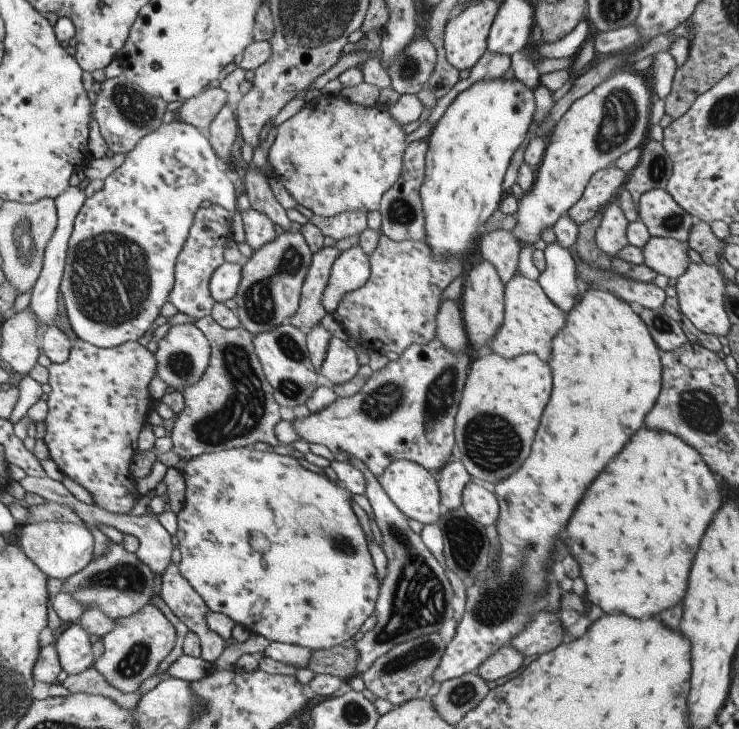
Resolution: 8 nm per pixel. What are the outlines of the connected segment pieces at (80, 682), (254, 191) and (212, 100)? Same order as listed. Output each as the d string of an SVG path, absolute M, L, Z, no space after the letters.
M94 664L84 670L84 672L68 675L62 683L71 693L88 693L91 695L100 695L104 698L115 701L120 708L133 711L140 700L140 694L136 691L133 693L123 693L120 689L113 687L104 676L96 670Z
M248 165L245 172L245 193L248 195L252 208L269 216L274 224L282 226L285 231L291 230L291 221L286 215L286 209L276 200L268 178L265 174Z
M216 84L210 86L198 96L184 101L178 109L182 121L203 130L208 128L215 116L222 110L222 107L231 100L232 96L220 89Z

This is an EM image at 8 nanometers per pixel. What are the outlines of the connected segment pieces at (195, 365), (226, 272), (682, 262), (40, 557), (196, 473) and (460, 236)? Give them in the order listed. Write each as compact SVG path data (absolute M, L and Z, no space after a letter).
M176 324L169 328L168 333L159 341L159 347L155 352L157 358L157 372L168 389L183 392L193 385L204 374L211 357L211 346L207 336L194 324Z
M238 263L221 264L209 280L209 291L216 303L235 298L241 281L241 266Z
M650 237L643 246L646 266L668 278L682 276L691 263L688 258L689 243L672 237Z
M50 521L27 523L18 527L17 534L24 554L49 578L65 581L93 559L94 539L82 525Z
M251 446L226 449L213 453L202 453L191 458L180 473L185 479L185 501L177 513L178 547L181 554L179 571L191 587L204 599L210 611L224 613L235 624L241 624L251 634L260 634L271 641L290 643L309 648L310 651L329 649L350 640L366 619L375 611L375 604L381 587L368 551L367 537L351 507L352 494L342 484L328 475L306 469L292 455L280 455L269 451L259 451Z
M502 76L475 82L463 90L433 126L427 142L425 177L420 187L427 234L425 242L433 255L440 255L443 260L452 255L461 259L477 245L477 234L482 234L485 222L498 210L504 198L503 178L510 163L514 162L516 150L527 137L534 113L535 92L516 77L507 80Z

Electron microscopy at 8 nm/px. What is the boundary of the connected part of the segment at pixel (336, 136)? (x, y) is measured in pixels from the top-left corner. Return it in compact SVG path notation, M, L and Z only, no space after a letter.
M322 95L278 126L278 133L269 148L268 160L276 177L297 204L312 210L314 215L333 217L346 211L379 210L384 193L399 179L407 134L391 116L388 106L365 107L339 95Z

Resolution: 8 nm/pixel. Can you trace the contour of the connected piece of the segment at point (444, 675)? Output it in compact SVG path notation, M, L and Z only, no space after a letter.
M590 286L582 293L582 300L576 303L571 311L566 313L565 323L562 328L558 330L558 334L556 334L552 343L551 357L547 362L550 365L553 376L552 394L547 407L543 410L542 424L540 424L540 428L538 428L538 432L536 432L536 440L534 440L534 444L531 446L530 454L518 472L510 475L508 478L502 479L494 486L494 494L499 502L499 517L495 526L497 527L499 538L498 546L500 546L500 576L494 578L494 580L488 580L488 582L484 582L484 580L479 581L480 584L478 584L478 586L474 586L474 588L470 587L466 590L464 614L456 627L456 634L453 640L445 648L440 664L438 664L434 671L433 682L443 683L447 680L462 676L463 674L476 672L477 668L484 660L492 656L492 653L495 653L500 647L508 645L514 635L517 635L520 631L523 631L524 627L527 627L528 622L530 622L530 614L537 610L537 606L535 605L536 598L539 598L539 594L543 593L543 588L547 583L547 568L550 563L554 563L554 558L556 558L553 556L555 540L560 539L564 535L564 528L567 525L566 522L568 522L570 514L574 512L576 504L580 502L580 498L584 496L586 488L588 488L588 486L594 482L594 478L606 468L606 464L624 448L624 444L628 442L628 438L630 438L640 426L644 426L645 416L652 410L660 394L662 350L655 343L642 317L632 311L632 308L626 301L610 293L608 290Z

